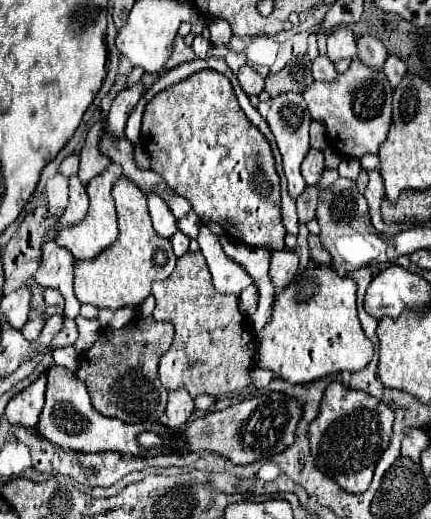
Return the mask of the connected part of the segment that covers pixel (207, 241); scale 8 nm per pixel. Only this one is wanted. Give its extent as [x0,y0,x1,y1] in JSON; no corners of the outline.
[197,225,251,295]

